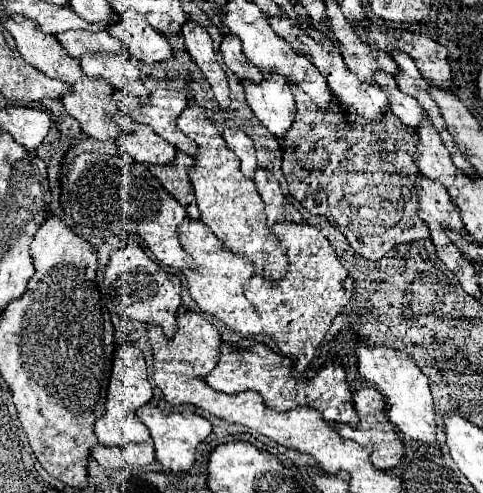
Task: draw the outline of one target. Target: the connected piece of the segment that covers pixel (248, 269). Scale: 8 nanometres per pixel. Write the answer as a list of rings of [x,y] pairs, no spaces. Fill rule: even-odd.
[[[190,220],[190,222],[180,226],[180,242],[182,242],[184,250],[194,258],[194,262],[198,266],[196,272],[194,270],[182,270],[186,280],[188,280],[188,286],[190,286],[188,288],[190,296],[198,304],[198,308],[202,312],[206,312],[206,314],[212,314],[216,320],[224,322],[224,326],[228,326],[230,330],[238,332],[244,338],[260,336],[262,334],[260,318],[258,318],[256,310],[252,308],[252,304],[244,296],[246,280],[250,276],[254,276],[254,274],[262,274],[260,264],[256,264],[256,268],[254,268],[252,262],[226,252],[222,242],[200,220]]]

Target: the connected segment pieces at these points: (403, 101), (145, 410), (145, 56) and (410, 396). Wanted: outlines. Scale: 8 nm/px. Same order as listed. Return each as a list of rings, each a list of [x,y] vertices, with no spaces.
[[[380,72],[380,74],[376,74],[376,84],[384,90],[384,94],[388,96],[392,114],[398,116],[404,126],[416,130],[416,128],[420,126],[420,122],[426,120],[426,114],[424,114],[424,110],[420,108],[420,104],[418,104],[412,96],[406,96],[406,94],[398,88],[398,84],[396,84],[396,80],[394,80],[392,76]]]
[[[142,406],[138,410],[138,418],[150,430],[150,436],[156,448],[156,460],[172,472],[190,470],[196,462],[196,446],[212,432],[212,424],[204,416],[198,416],[198,414],[164,414],[158,408]]]
[[[134,10],[124,12],[122,18],[108,28],[108,32],[120,40],[130,56],[142,60],[144,64],[166,62],[172,58],[172,46],[168,38],[156,32],[146,18]]]
[[[360,344],[356,350],[358,356],[358,372],[362,378],[376,384],[378,392],[386,398],[390,405],[388,417],[392,424],[398,426],[398,430],[404,434],[410,434],[408,438],[416,440],[432,440],[436,438],[436,412],[434,412],[434,400],[428,388],[428,378],[424,372],[416,366],[416,362],[394,348],[386,346],[372,346]]]

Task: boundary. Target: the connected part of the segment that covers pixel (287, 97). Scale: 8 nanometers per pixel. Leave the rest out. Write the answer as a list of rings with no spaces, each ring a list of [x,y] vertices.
[[[268,74],[260,84],[244,80],[246,100],[256,118],[278,138],[290,130],[296,116],[292,86],[280,74]]]

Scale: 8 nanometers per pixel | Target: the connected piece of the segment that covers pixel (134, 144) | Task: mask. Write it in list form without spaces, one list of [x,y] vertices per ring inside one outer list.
[[[136,124],[134,132],[118,138],[118,148],[142,164],[172,164],[176,160],[176,148],[160,138],[150,126]]]

